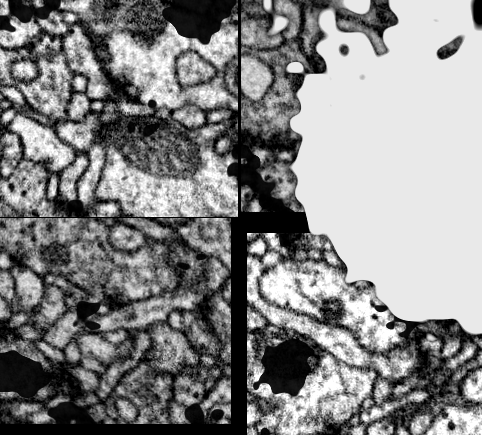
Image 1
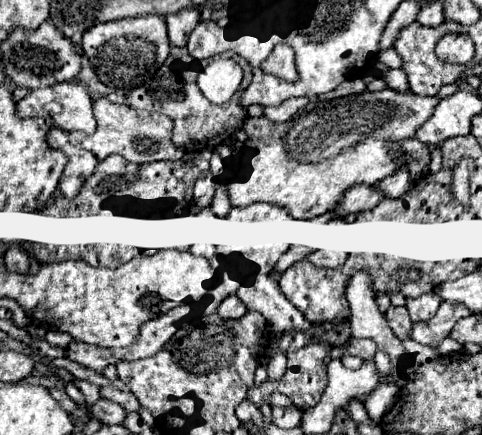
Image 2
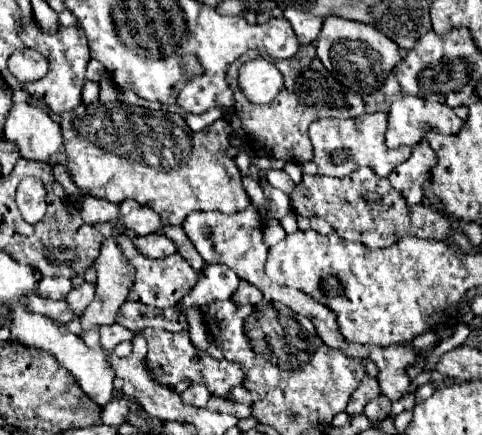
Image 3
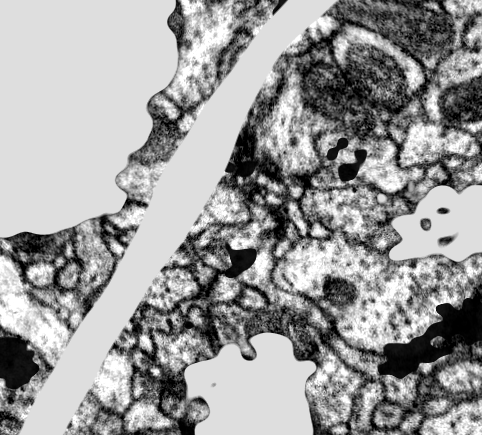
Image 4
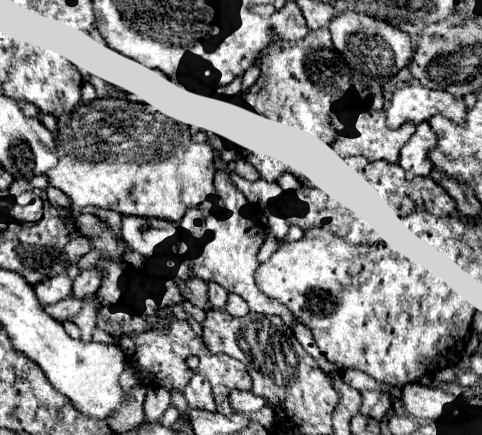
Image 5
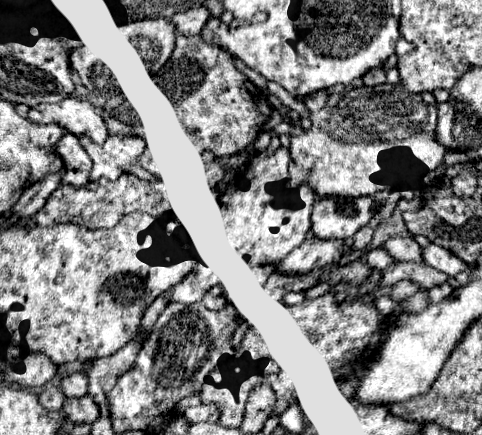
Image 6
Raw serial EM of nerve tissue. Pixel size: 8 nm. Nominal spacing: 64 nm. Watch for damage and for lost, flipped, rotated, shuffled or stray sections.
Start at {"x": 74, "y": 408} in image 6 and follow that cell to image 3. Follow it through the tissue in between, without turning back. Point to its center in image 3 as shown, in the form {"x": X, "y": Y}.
{"x": 376, "y": 410}

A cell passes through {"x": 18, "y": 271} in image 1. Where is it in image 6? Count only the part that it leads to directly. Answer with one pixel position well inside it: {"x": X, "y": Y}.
{"x": 440, "y": 259}

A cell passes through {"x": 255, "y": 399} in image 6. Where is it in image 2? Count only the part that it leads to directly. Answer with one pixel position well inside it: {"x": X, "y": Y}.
{"x": 285, "y": 418}

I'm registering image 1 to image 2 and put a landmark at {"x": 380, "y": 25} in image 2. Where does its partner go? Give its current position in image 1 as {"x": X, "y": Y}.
{"x": 93, "y": 44}

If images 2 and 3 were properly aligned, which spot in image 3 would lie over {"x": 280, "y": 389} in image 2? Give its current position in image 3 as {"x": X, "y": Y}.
{"x": 200, "y": 371}

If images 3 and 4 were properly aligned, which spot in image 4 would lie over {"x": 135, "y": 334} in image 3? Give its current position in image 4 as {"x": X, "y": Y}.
{"x": 146, "y": 340}

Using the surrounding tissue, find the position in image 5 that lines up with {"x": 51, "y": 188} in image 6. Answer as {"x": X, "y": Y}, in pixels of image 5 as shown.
{"x": 435, "y": 174}

